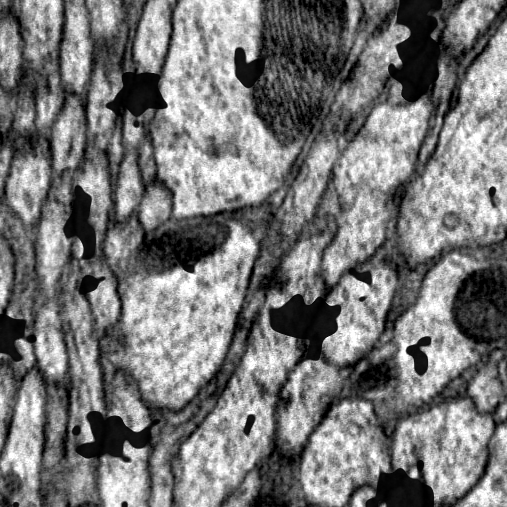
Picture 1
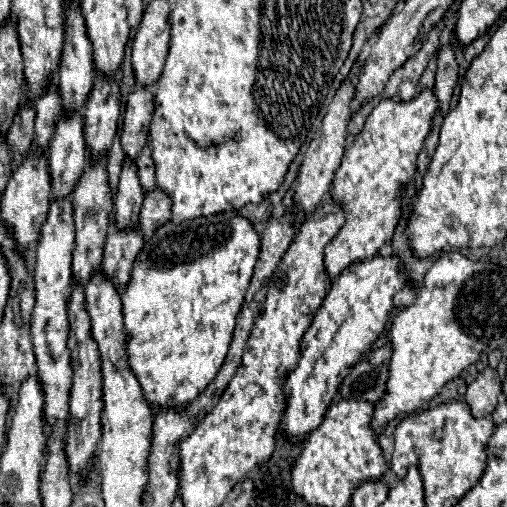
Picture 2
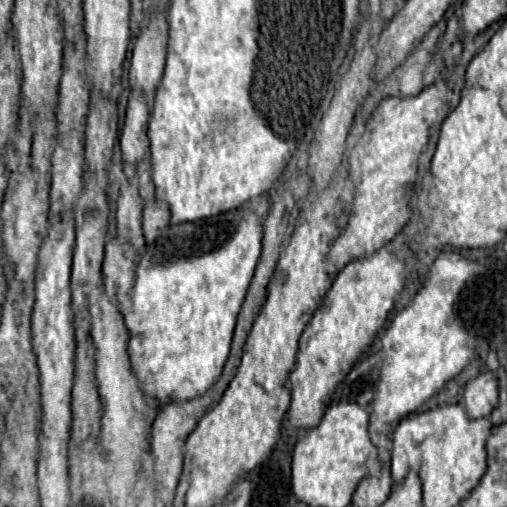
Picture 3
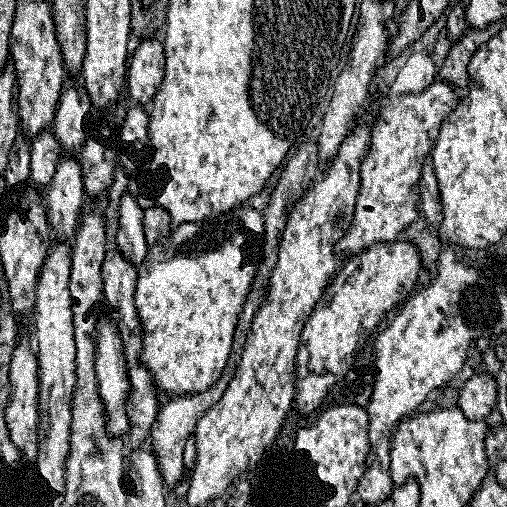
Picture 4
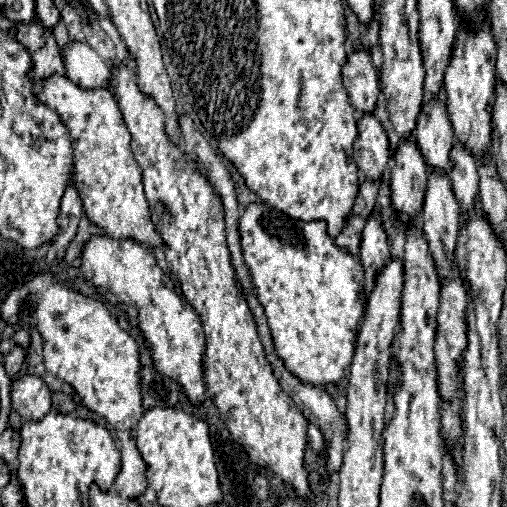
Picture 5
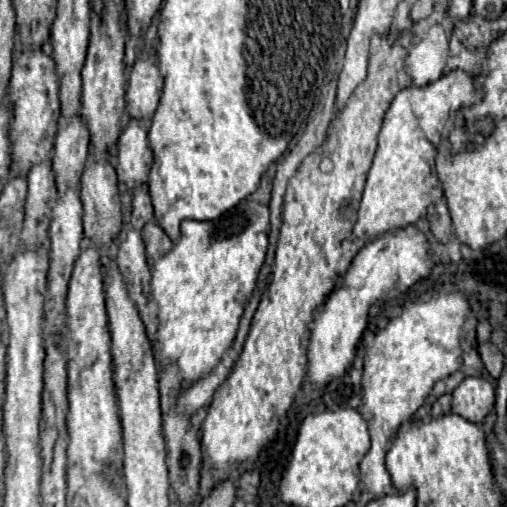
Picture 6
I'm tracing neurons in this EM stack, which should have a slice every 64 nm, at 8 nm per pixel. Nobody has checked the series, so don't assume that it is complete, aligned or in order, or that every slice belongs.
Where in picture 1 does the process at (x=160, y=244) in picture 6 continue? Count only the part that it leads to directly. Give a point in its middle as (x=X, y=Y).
(x=156, y=207)

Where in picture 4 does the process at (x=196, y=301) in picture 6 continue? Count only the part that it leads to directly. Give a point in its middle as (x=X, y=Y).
(x=190, y=287)

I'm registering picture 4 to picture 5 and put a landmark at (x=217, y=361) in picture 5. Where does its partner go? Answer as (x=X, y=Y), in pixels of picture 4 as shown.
(x=289, y=361)

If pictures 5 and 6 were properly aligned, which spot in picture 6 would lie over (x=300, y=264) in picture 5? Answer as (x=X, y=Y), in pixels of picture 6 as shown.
(x=206, y=264)

